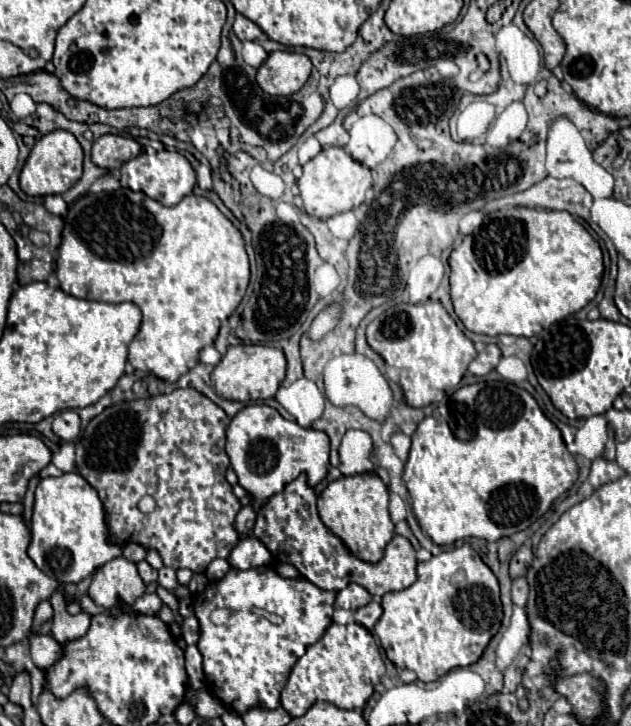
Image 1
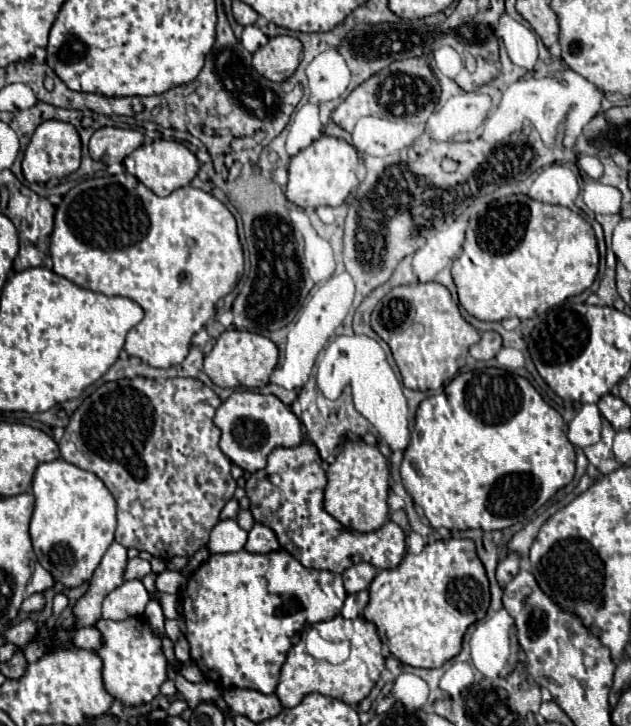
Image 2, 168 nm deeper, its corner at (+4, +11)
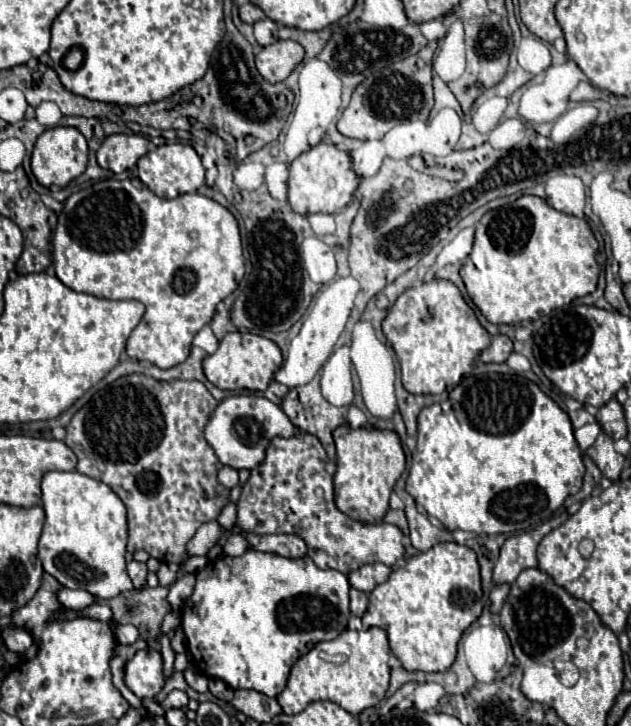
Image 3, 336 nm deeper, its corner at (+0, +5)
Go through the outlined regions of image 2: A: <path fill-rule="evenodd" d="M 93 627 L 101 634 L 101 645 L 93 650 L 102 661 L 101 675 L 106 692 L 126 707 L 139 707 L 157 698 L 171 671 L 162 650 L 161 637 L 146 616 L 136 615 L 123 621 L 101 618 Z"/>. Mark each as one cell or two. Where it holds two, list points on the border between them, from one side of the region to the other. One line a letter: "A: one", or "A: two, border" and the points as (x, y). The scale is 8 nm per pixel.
A: one

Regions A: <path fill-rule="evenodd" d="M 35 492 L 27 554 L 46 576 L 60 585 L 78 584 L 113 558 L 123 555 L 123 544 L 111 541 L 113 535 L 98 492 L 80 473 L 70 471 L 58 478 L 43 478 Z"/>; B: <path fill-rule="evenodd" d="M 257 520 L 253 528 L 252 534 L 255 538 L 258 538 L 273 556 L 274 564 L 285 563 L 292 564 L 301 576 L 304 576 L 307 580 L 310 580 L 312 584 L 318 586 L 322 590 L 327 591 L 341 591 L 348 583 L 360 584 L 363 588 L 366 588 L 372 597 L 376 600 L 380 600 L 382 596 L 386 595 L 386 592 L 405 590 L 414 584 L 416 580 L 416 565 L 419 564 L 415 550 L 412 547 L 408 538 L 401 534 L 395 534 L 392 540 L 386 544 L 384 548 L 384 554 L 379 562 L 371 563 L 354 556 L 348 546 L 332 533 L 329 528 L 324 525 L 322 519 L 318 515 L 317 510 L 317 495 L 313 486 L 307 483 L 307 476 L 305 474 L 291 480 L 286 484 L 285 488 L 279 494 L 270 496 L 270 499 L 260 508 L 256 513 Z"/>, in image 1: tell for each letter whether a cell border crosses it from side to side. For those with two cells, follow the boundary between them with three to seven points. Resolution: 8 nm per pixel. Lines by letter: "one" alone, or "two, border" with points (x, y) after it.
A: one
B: one

